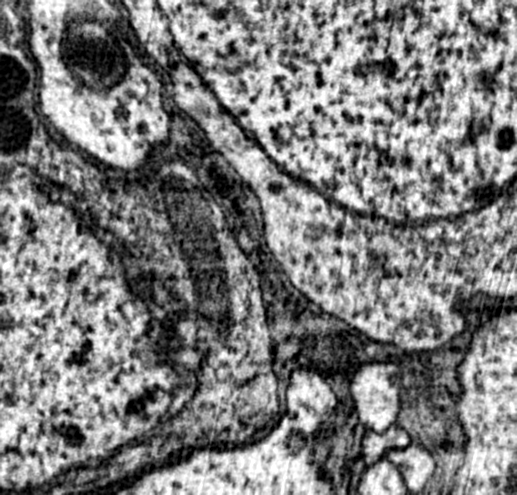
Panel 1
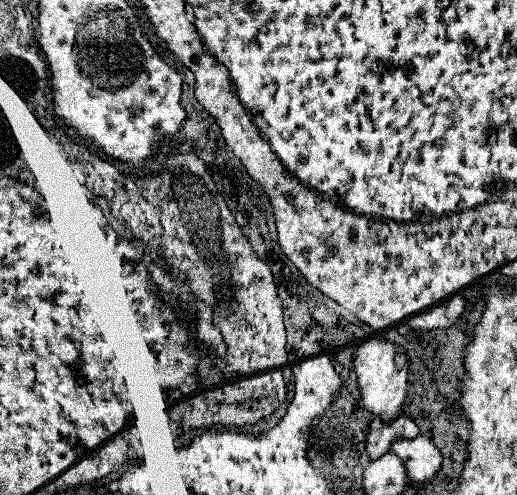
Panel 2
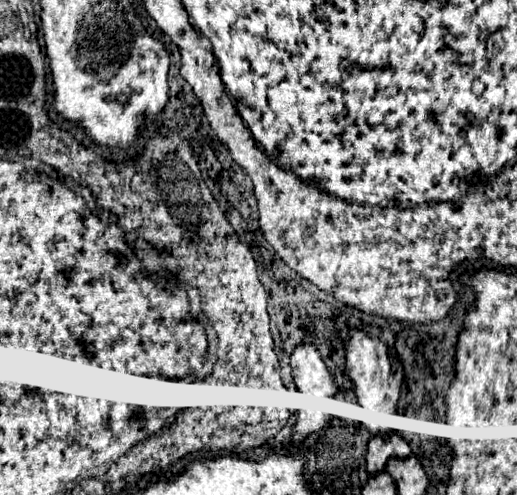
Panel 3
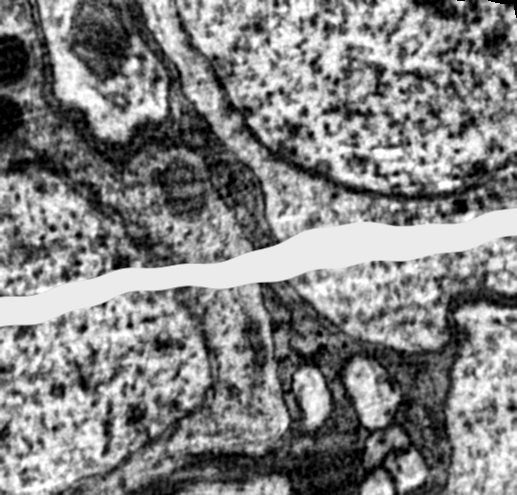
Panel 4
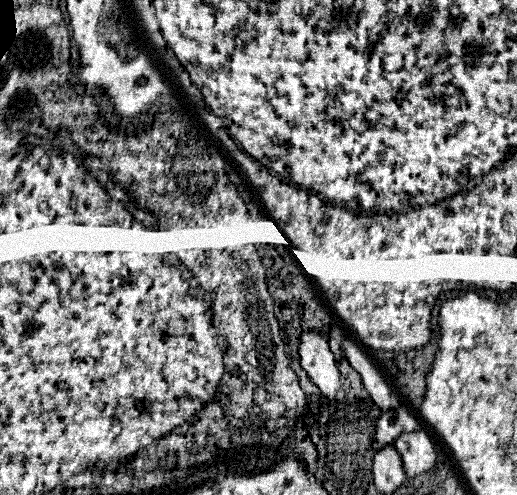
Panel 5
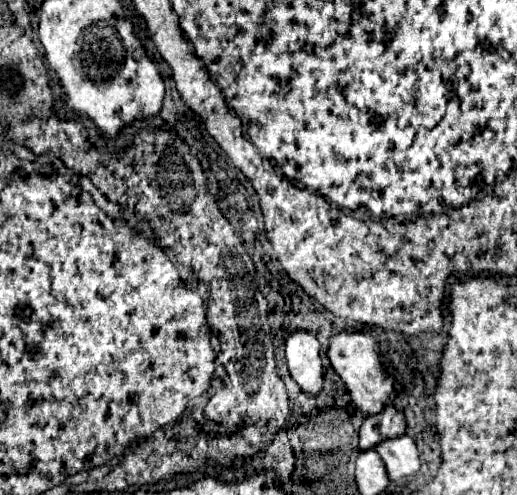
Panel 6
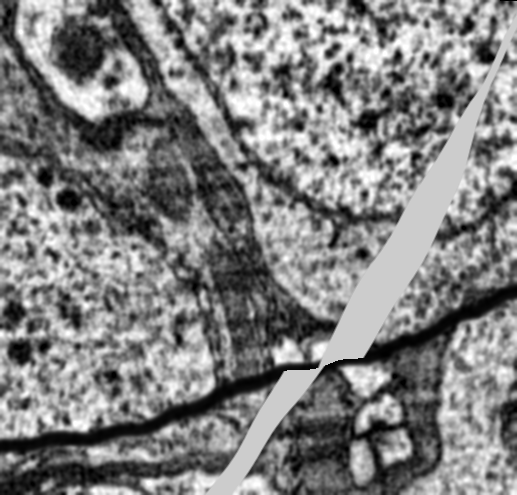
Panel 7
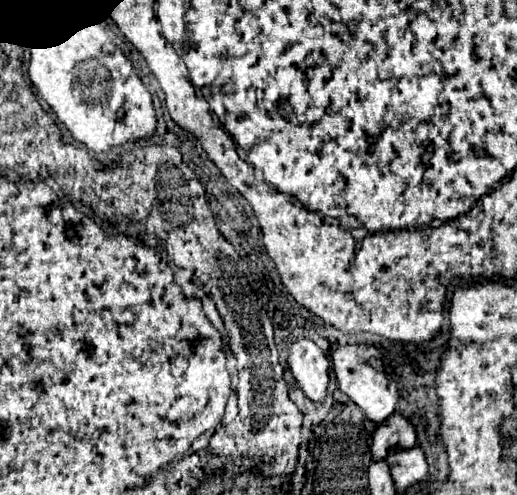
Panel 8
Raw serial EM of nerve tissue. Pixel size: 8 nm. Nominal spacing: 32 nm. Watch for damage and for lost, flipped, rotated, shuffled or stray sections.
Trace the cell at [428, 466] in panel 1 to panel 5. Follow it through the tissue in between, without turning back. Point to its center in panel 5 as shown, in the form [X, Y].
[417, 452]

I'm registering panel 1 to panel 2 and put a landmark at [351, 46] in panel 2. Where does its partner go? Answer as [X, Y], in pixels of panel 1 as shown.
[332, 52]

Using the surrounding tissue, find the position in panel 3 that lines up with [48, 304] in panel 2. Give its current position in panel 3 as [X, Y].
[63, 278]

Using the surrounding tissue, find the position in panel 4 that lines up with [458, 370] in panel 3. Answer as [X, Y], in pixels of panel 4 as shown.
[457, 389]

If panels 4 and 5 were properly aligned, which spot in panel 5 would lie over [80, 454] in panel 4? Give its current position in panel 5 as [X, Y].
[86, 443]

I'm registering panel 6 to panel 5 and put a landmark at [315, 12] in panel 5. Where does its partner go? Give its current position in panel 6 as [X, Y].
[330, 3]

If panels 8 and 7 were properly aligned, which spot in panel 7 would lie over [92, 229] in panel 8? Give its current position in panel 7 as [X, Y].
[89, 200]

